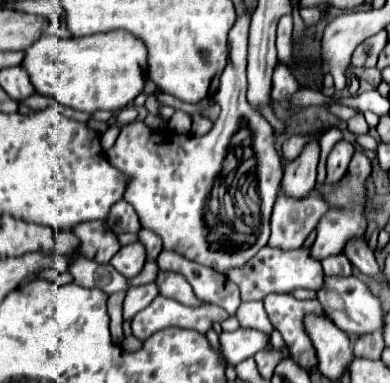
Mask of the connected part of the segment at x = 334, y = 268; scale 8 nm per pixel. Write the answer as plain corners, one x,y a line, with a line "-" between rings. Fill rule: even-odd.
341,255
341,257
329,257
325,261
321,261
323,269
325,269
325,275
349,275
351,273
351,261

